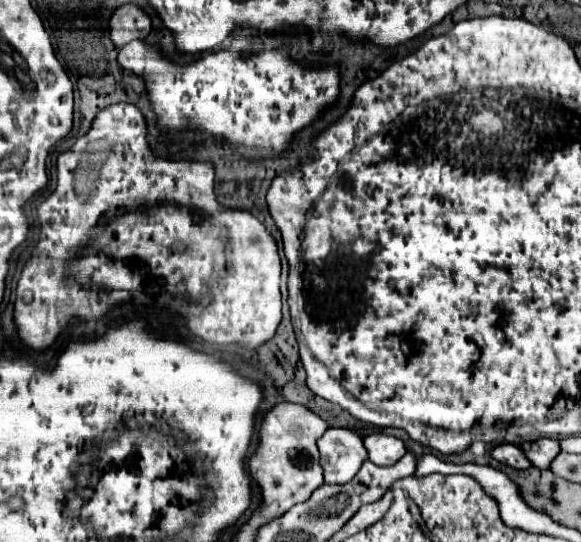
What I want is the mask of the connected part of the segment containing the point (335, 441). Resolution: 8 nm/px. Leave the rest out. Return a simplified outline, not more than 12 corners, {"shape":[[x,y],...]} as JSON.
{"shape":[[331,427],[319,439],[325,483],[351,481],[367,459],[361,435]]}

